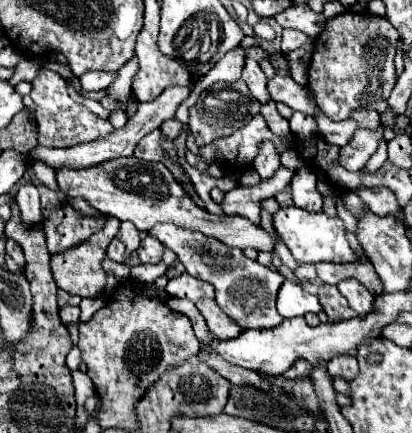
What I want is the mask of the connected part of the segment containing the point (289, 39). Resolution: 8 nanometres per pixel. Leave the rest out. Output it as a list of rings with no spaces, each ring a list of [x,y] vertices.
[[[283,30],[283,38],[281,38],[281,52],[287,54],[291,50],[297,50],[301,48],[303,44],[307,42],[313,42],[307,34],[299,32],[299,30]]]

